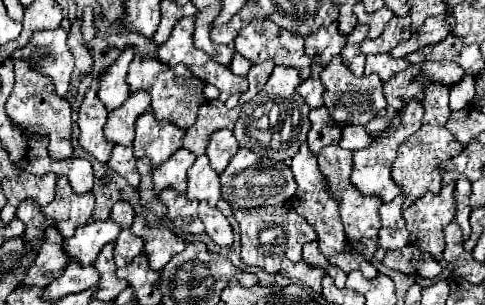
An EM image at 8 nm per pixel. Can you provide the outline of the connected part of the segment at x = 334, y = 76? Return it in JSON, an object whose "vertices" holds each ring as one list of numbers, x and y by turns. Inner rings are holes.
{"vertices":[[333,57,331,63,323,69,321,73,321,81,325,85,325,107,329,109,331,117,335,121,343,121,345,125,367,125,375,115,377,111,385,109,385,97,383,97,383,81,375,75,369,75,369,77,355,77,351,73,351,69,347,69,347,65,343,63,343,57]]}

